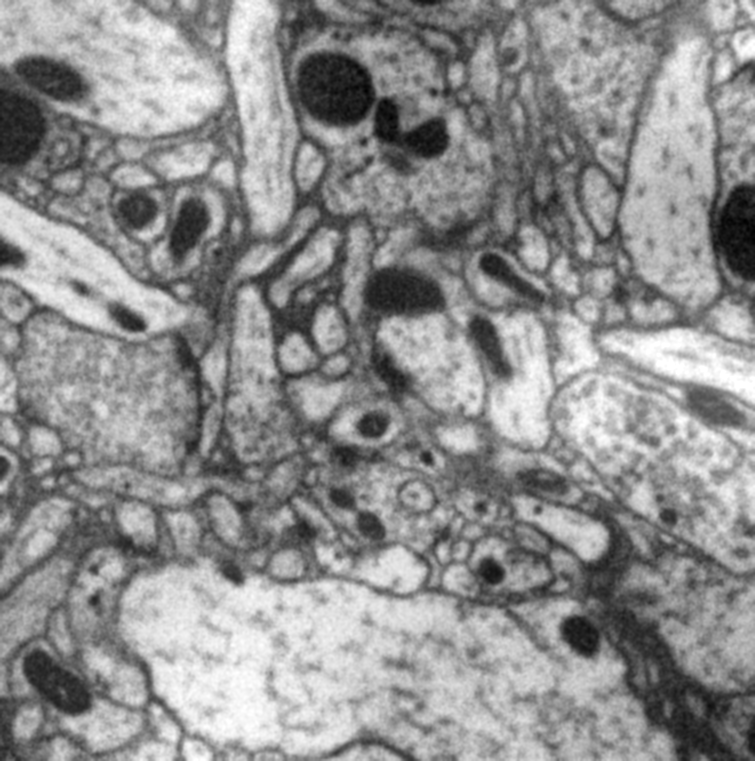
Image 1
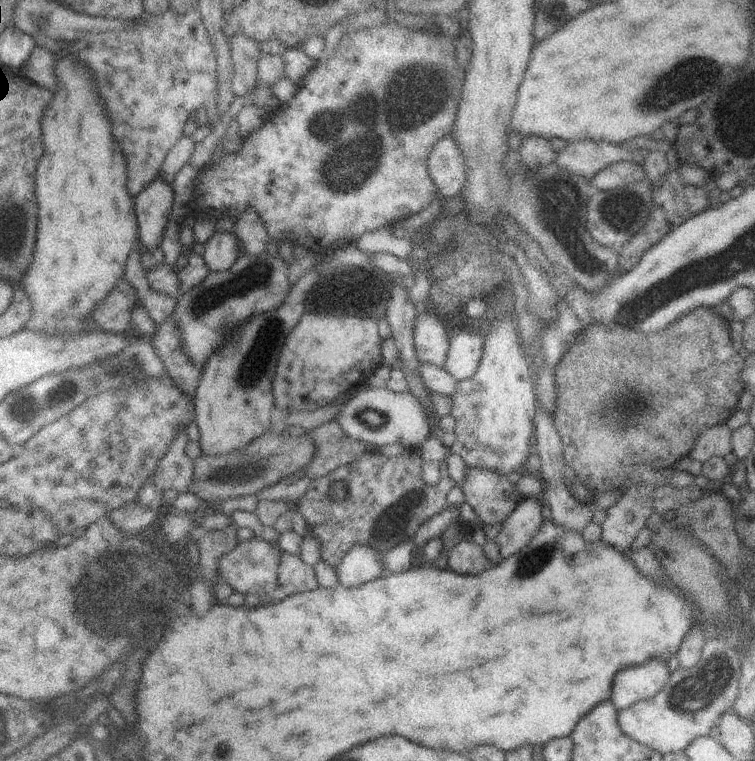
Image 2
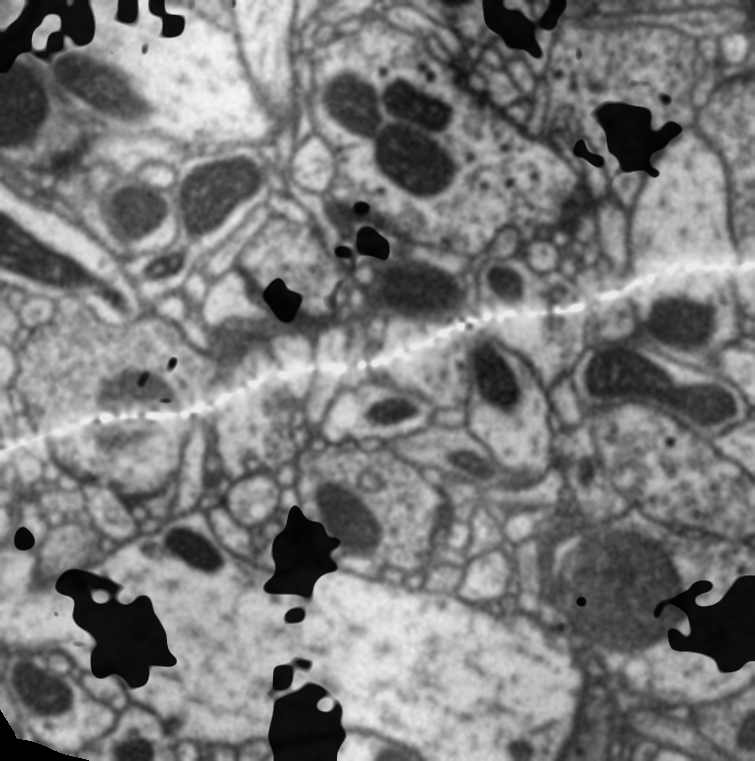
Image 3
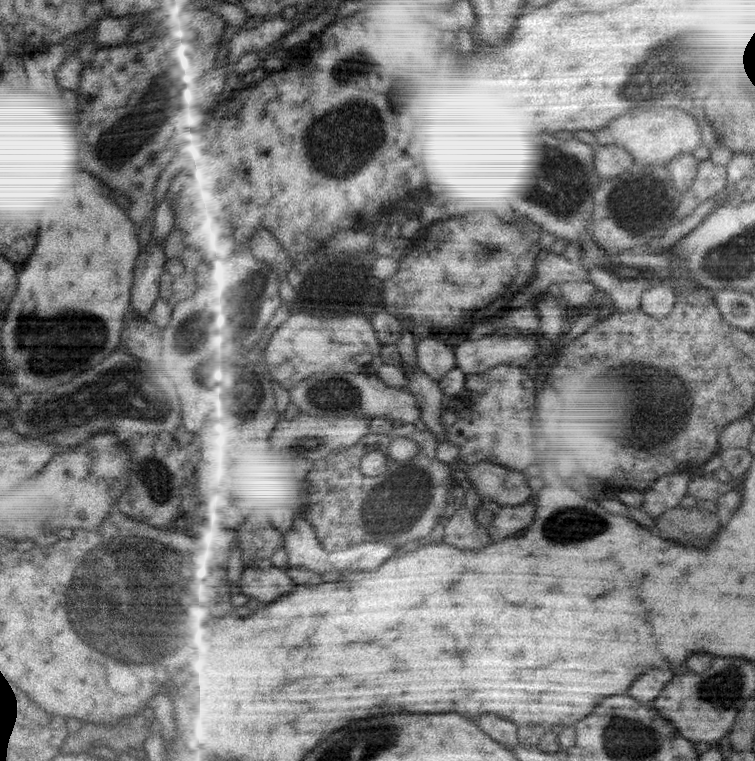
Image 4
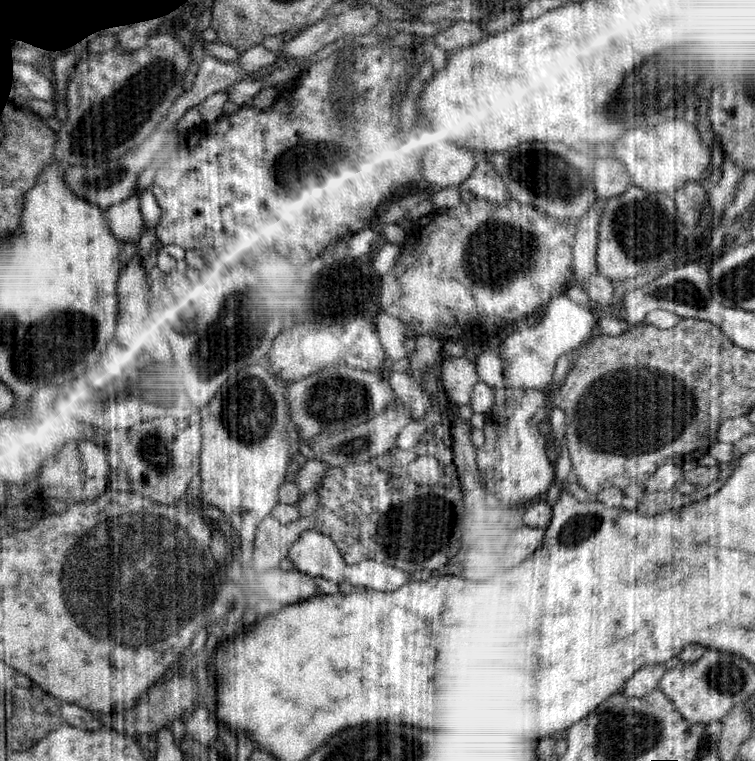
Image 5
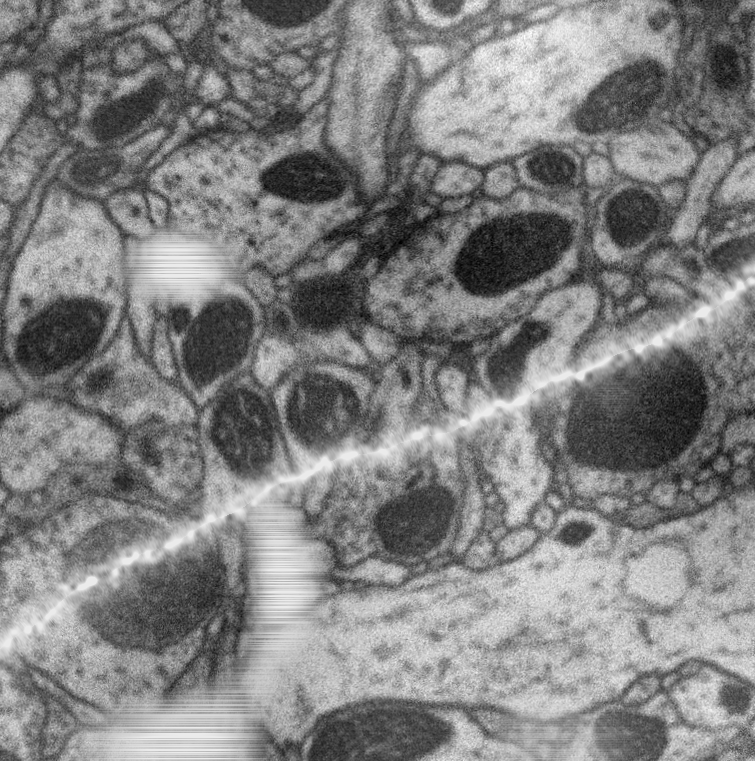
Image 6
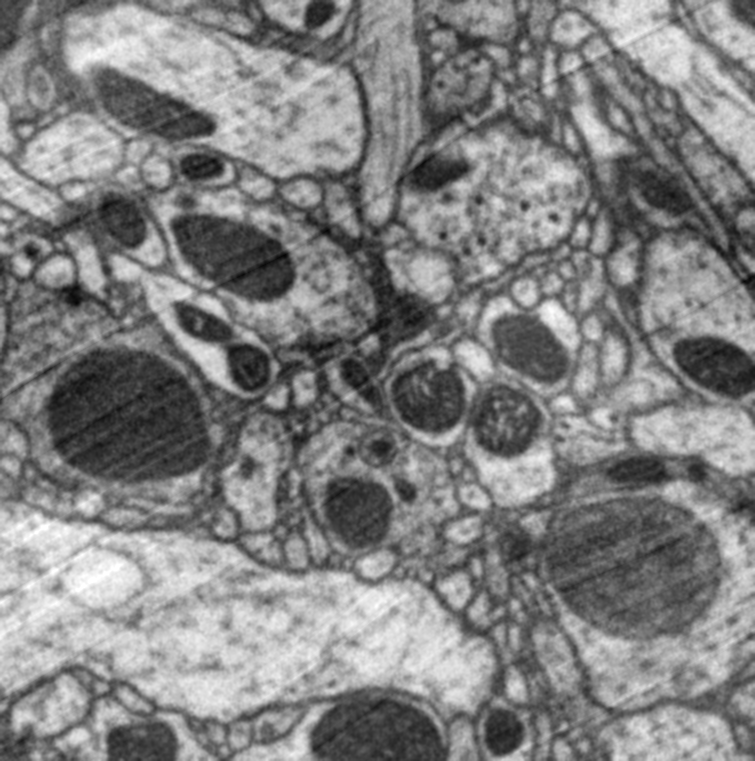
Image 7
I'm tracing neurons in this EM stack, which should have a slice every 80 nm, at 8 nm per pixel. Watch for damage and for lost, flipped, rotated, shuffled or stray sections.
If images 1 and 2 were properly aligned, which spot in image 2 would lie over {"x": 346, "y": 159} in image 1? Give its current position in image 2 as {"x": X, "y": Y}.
{"x": 408, "y": 159}

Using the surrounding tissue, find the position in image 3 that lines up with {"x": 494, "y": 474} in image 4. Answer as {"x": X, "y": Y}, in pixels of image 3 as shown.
{"x": 253, "y": 492}

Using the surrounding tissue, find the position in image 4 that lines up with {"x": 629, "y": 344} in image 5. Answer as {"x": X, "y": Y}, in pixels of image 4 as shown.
{"x": 627, "y": 330}

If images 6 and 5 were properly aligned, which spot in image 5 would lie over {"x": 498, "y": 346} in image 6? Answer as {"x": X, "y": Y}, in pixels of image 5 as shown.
{"x": 506, "y": 350}

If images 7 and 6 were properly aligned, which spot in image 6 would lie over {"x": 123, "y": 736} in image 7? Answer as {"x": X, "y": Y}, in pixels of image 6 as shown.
{"x": 649, "y": 727}

